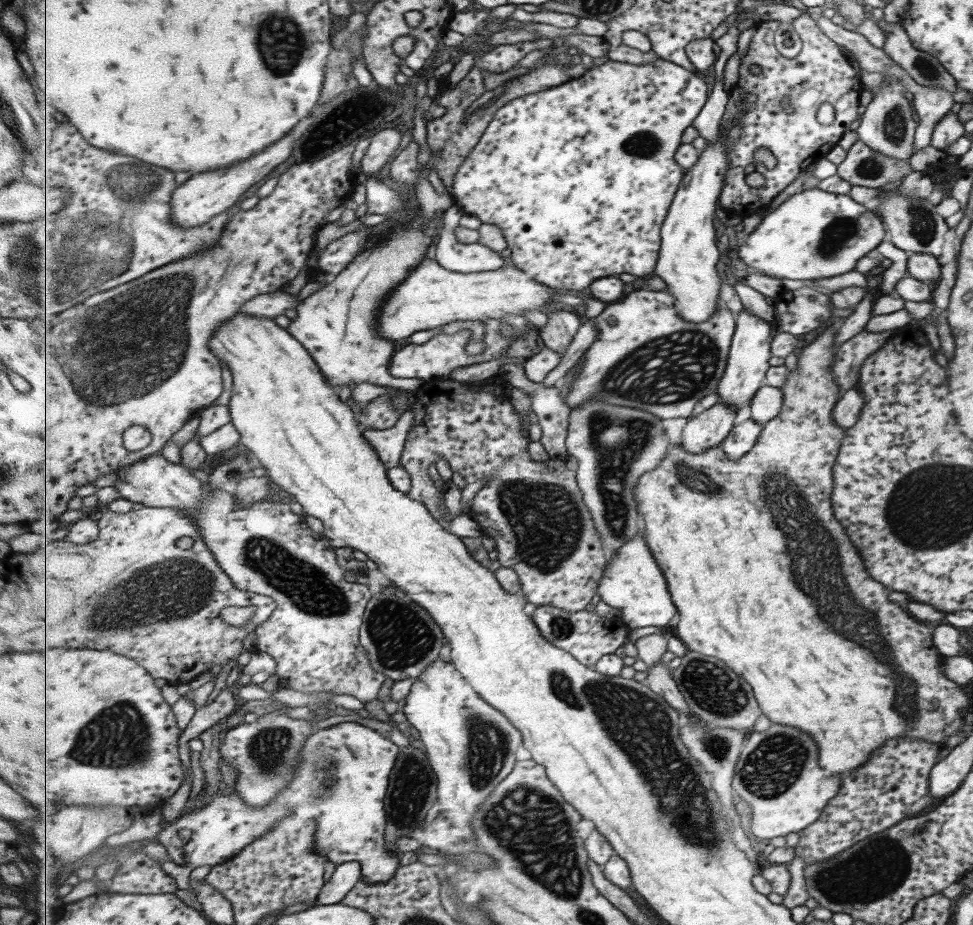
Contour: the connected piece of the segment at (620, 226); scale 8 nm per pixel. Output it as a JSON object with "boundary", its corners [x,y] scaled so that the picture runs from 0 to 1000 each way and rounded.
{"boundary":[[[625,63],[619,70],[612,70],[599,81],[590,84],[577,93],[557,97],[530,106],[514,117],[509,129],[502,136],[495,151],[480,170],[467,197],[468,221],[475,230],[486,231],[495,241],[514,244],[522,259],[525,270],[523,281],[530,289],[538,291],[546,301],[569,312],[599,315],[606,311],[612,304],[633,298],[635,296],[651,296],[663,298],[669,296],[676,288],[676,279],[680,270],[680,244],[689,229],[697,203],[705,190],[705,183],[695,174],[695,165],[701,155],[701,147],[714,128],[721,121],[729,106],[729,88],[725,82],[706,76],[695,67],[677,63],[665,70],[651,70],[644,67],[634,67]]]}

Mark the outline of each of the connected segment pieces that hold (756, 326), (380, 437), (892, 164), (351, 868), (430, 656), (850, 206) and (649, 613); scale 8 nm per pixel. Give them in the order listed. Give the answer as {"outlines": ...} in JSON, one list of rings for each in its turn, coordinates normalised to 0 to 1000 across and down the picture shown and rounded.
{"outlines":[[[[764,333],[757,342],[757,348],[746,403],[741,409],[737,426],[740,434],[750,437],[758,443],[766,441],[768,437],[771,439],[771,434],[786,416],[788,400],[792,398],[792,372],[795,364],[792,349],[780,344],[780,341],[772,339],[771,335]]],[[[422,443],[414,445],[412,452],[404,463],[385,465],[381,462],[372,464],[372,469],[385,483],[387,492],[398,507],[412,505],[415,484],[425,455]]],[[[882,149],[868,162],[868,166],[866,174],[859,178],[859,189],[874,201],[911,203],[923,198],[937,185],[933,172],[897,164],[895,159]]],[[[367,931],[355,932],[355,934],[345,936],[345,942],[333,957],[327,975],[323,979],[350,976],[365,960],[365,957],[371,952],[371,949],[371,933]]],[[[398,638],[385,642],[376,657],[374,674],[370,680],[370,694],[376,701],[380,708],[381,720],[387,726],[398,730],[404,736],[413,736],[416,734],[427,735],[444,716],[451,711],[451,705],[458,694],[454,677],[443,666],[440,659],[437,659],[431,652],[424,651],[419,644],[410,646],[410,644],[399,643]]],[[[840,202],[818,208],[785,236],[784,242],[773,252],[774,255],[757,266],[758,277],[766,285],[782,290],[786,296],[815,303],[840,303],[877,292],[879,283],[900,268],[909,253],[906,237],[901,231],[877,218],[873,211],[856,210]]],[[[662,575],[657,576],[626,604],[615,642],[619,651],[638,662],[638,667],[649,680],[663,679],[663,677],[683,678],[697,662],[690,645],[684,622],[673,605],[662,582]]]]}

